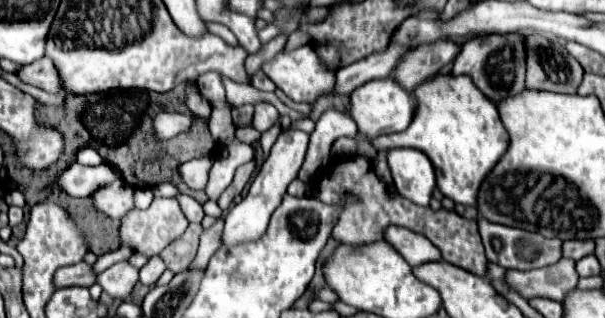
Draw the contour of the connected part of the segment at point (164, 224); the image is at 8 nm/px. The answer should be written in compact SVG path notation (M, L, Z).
M155 197L149 209L131 209L131 213L125 213L121 219L119 227L119 241L121 245L127 245L135 253L143 253L147 257L159 255L171 241L175 241L183 231L187 229L189 221L181 213L181 207L175 199L165 199L165 197Z

